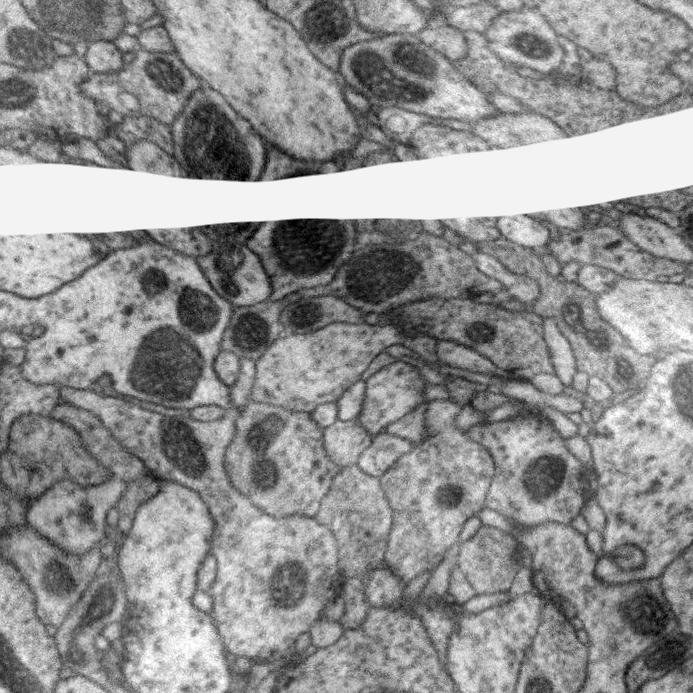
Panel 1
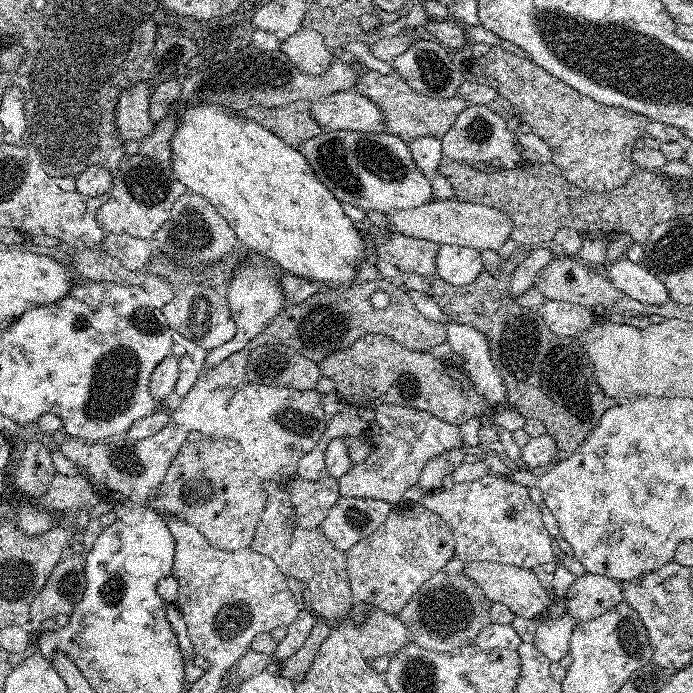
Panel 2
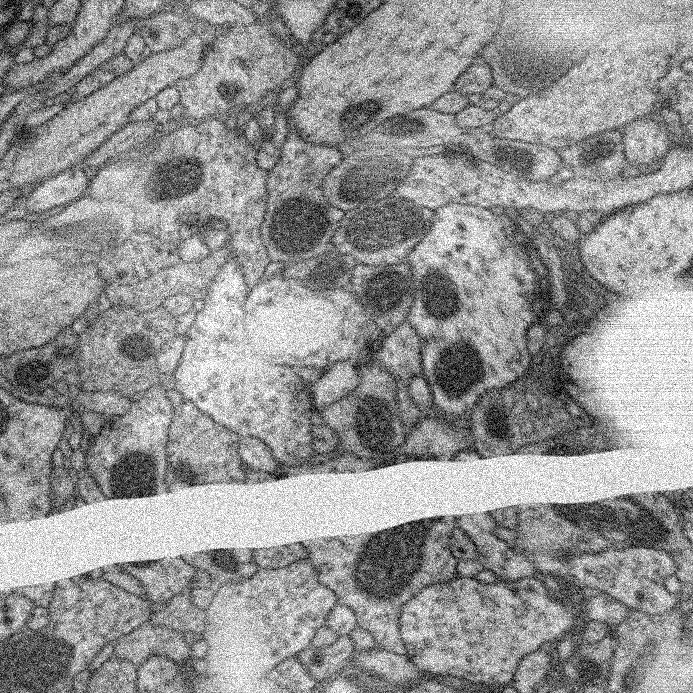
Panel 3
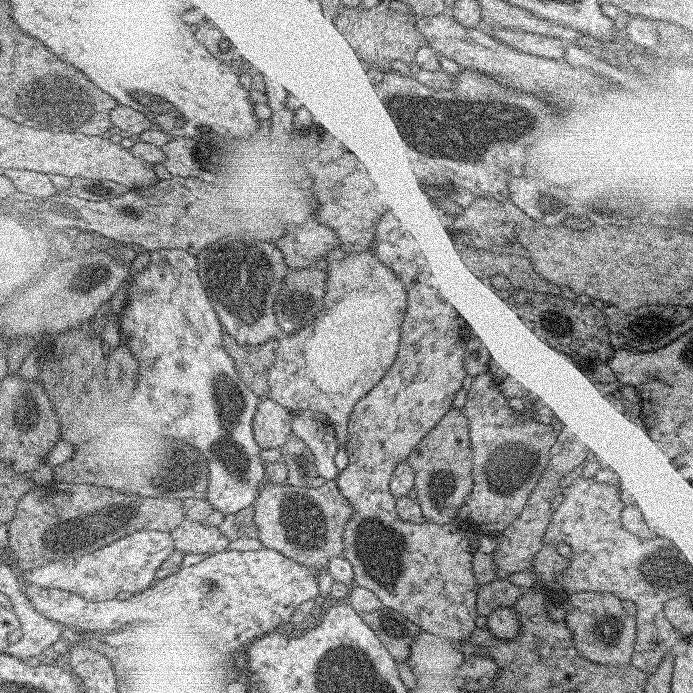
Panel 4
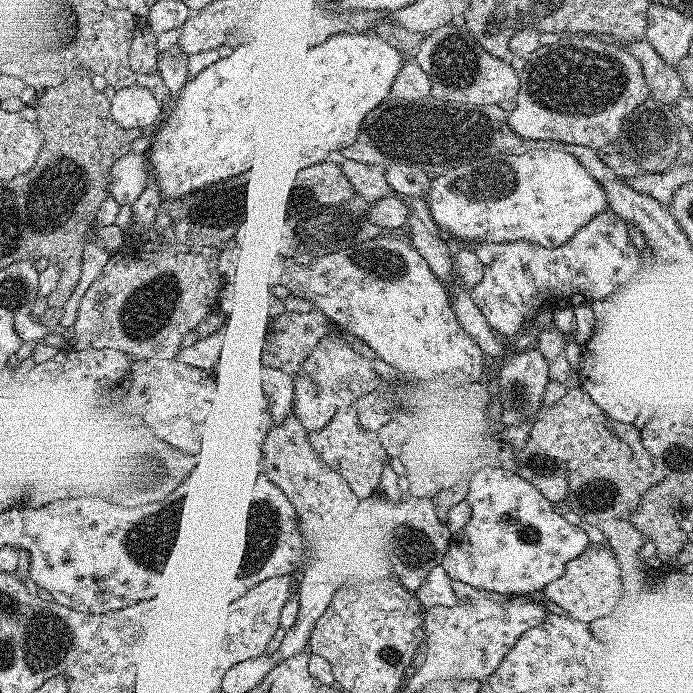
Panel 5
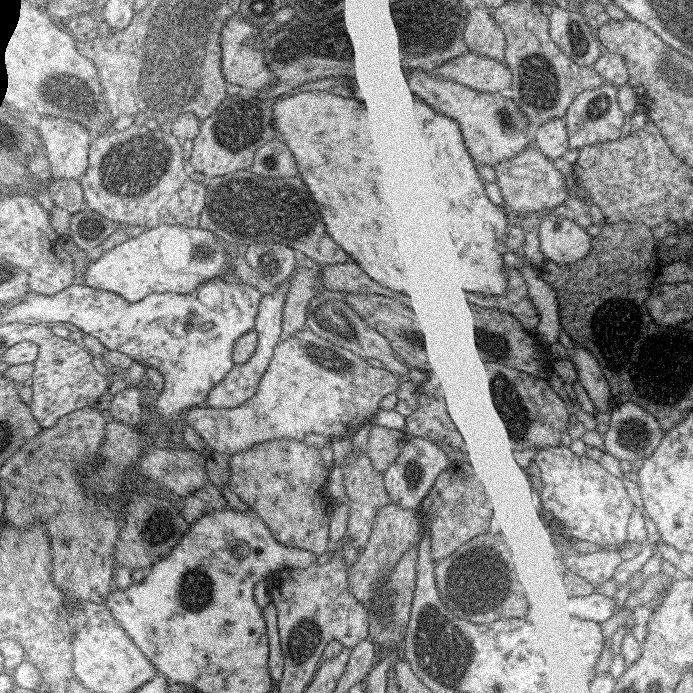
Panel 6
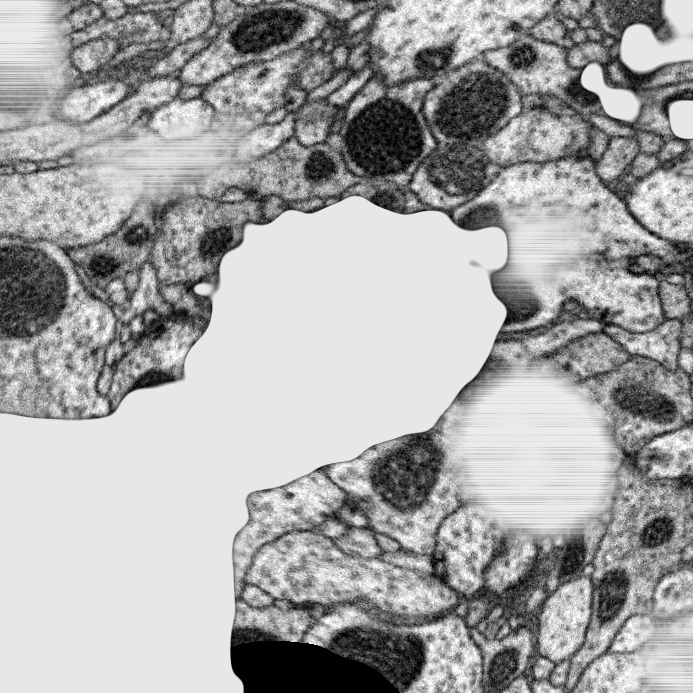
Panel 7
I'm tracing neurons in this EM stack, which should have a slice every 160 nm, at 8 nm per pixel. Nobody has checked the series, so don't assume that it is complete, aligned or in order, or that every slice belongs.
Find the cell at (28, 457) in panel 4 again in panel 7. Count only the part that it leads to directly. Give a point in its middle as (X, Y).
(675, 303)

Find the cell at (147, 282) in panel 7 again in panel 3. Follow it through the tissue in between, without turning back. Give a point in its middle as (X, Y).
(114, 406)

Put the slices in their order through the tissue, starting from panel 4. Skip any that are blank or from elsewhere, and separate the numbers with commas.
4, 3, 7, 1, 2, 6, 5

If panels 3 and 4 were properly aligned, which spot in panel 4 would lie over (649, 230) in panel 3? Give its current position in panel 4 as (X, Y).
(1, 235)

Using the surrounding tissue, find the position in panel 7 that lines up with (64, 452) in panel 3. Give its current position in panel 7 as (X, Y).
(111, 349)

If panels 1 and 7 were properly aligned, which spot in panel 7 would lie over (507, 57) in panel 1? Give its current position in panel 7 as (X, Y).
(195, 4)

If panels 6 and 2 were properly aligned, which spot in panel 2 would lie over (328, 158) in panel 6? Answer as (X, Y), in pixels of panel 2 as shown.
(248, 207)

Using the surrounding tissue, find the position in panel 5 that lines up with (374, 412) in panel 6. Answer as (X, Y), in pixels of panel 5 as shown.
(294, 305)

